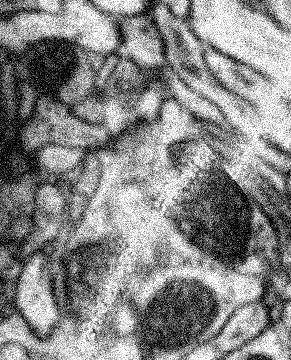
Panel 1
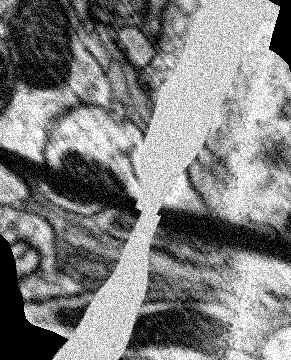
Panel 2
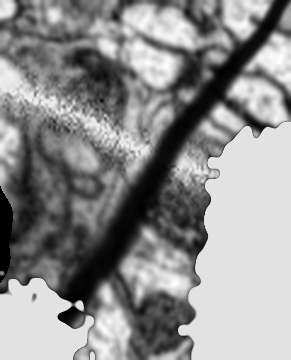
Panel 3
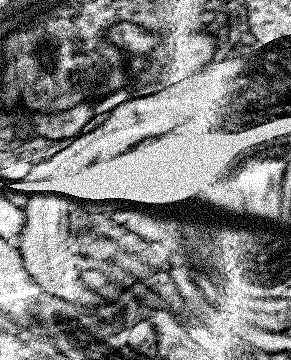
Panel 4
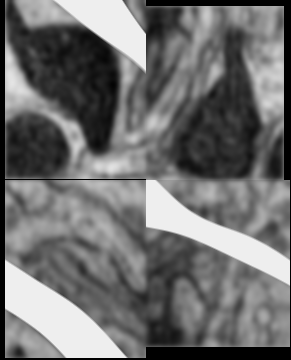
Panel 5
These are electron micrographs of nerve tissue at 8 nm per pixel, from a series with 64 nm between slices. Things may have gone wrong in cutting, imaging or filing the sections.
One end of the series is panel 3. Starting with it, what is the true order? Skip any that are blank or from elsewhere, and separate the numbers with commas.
3, 1, 5, 4, 2

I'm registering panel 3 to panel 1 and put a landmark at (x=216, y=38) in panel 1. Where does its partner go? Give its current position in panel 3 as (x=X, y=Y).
(x=234, y=26)

